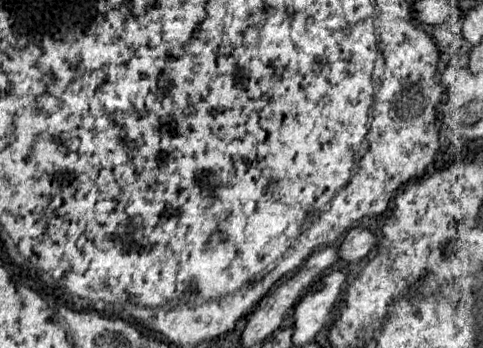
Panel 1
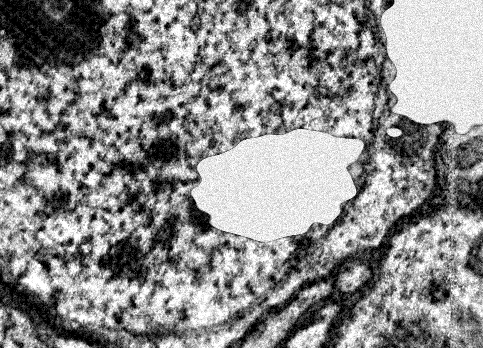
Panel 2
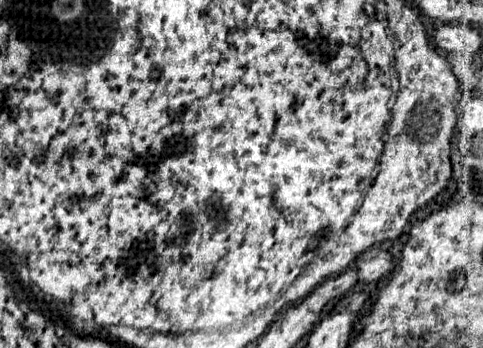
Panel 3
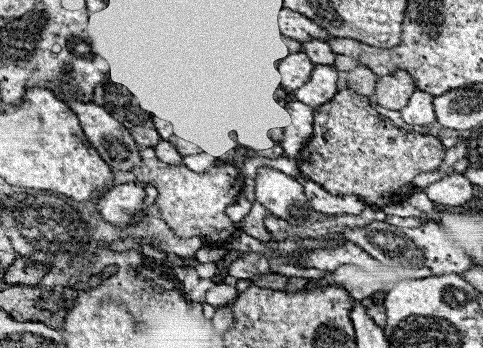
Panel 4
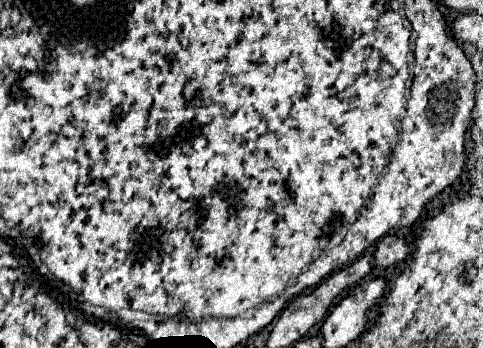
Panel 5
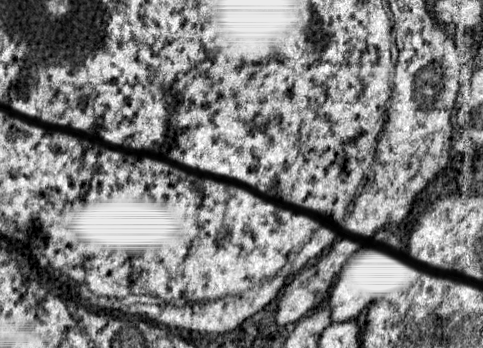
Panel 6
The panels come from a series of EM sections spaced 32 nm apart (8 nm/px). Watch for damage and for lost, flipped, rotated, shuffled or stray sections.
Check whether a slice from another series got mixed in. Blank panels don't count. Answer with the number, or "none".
4

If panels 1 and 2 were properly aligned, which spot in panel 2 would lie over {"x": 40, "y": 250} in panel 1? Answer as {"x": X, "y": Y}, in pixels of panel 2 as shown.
{"x": 30, "y": 271}

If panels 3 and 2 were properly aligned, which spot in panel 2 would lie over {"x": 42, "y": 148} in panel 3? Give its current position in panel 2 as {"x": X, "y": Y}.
{"x": 28, "y": 147}

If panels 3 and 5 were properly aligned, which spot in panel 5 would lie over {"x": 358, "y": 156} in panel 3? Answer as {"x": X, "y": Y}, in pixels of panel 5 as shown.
{"x": 371, "y": 146}

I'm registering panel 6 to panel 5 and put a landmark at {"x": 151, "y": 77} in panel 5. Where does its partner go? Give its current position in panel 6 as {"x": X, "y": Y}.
{"x": 132, "y": 87}

